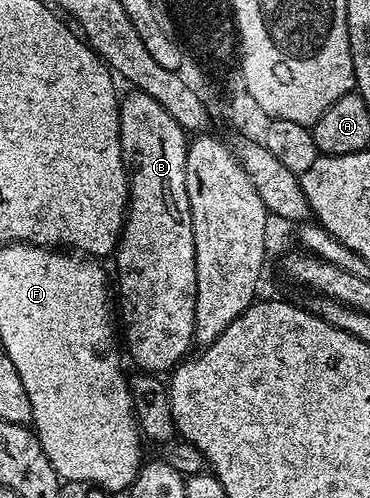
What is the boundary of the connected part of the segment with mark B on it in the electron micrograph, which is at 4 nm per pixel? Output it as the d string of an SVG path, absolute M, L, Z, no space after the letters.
M139 90L129 91L129 96L126 95L120 101L120 145L122 146L122 158L124 159L124 166L128 169L128 215L124 217L124 229L120 232L120 242L116 245L114 253L114 261L116 260L116 268L120 271L120 292L124 295L124 316L128 319L128 348L126 344L126 352L132 355L132 360L137 364L137 369L143 370L145 373L153 374L168 374L177 364L181 363L189 355L190 349L193 347L193 336L195 334L195 298L196 298L196 268L195 268L195 246L194 246L194 230L191 226L191 206L190 198L187 197L186 192L186 164L187 164L187 152L189 148L189 137L184 131L184 127L174 118L170 118L170 114L166 114L165 108L160 103L154 102L154 98L150 98L150 94Z

